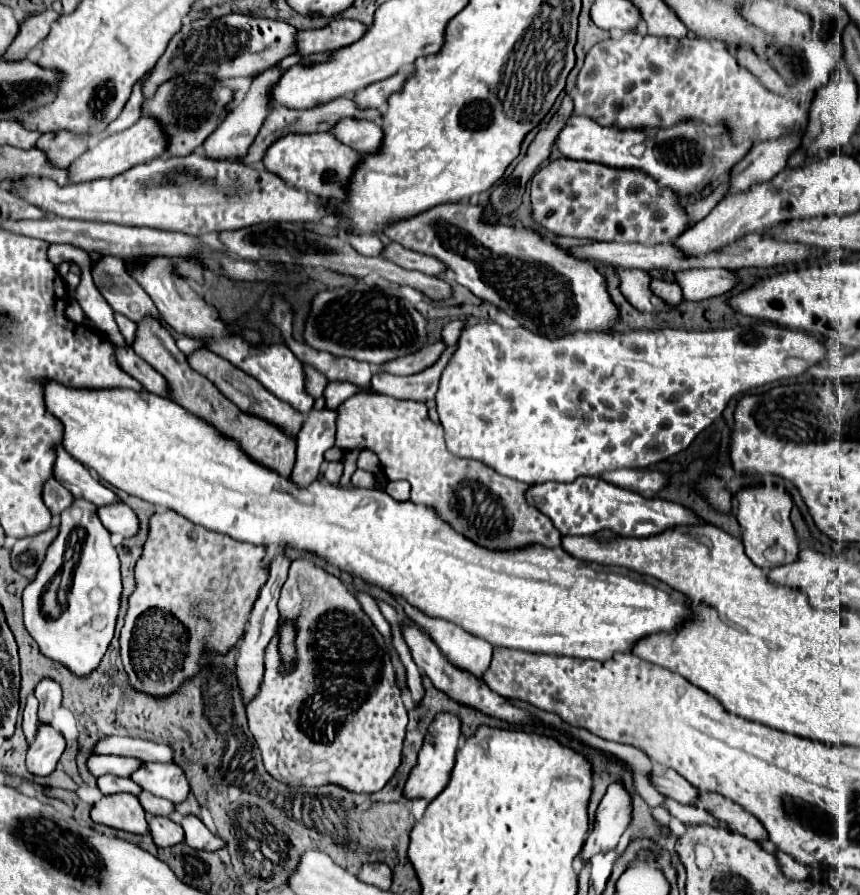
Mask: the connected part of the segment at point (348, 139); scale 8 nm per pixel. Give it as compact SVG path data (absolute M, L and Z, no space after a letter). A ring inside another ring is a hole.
M344 118L334 126L332 132L340 142L364 154L376 154L384 138L380 124L368 120L354 120L354 118Z

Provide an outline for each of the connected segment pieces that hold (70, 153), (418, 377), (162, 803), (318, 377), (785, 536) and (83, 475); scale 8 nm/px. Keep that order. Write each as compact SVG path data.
M56 132L56 134L42 134L36 142L36 148L42 150L52 166L66 168L72 164L78 156L86 152L86 136L72 136L68 132Z
M454 346L446 348L440 360L420 374L392 376L390 372L378 372L370 380L370 390L382 396L392 396L400 400L418 400L418 402L434 400L438 390L438 378L446 368L446 362L450 360L450 354L454 354Z
M142 792L142 794L138 794L138 800L140 800L140 804L142 804L142 808L146 810L146 812L152 812L152 814L160 814L160 816L170 816L172 812L174 812L174 804L172 802L168 802L168 800L164 800L164 798L158 798L158 796L154 796L154 794L150 794L150 792Z
M302 364L302 366L306 368L306 374L308 374L308 390L310 390L310 396L314 400L318 400L322 396L322 392L324 392L326 384L328 384L328 378L320 370L316 370L314 366L310 366L310 364Z
M758 486L758 488L740 490L736 500L738 500L736 518L738 524L742 526L742 542L746 556L764 570L782 566L786 562L794 562L794 558L798 558L800 546L794 526L790 522L790 510L792 510L790 496L782 488Z
M56 446L56 462L54 462L54 478L70 490L74 500L86 498L96 506L108 506L118 502L118 496L102 486L78 460L74 460L62 446Z

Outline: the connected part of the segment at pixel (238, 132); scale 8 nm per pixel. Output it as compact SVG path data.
M272 66L270 70L264 70L262 74L258 74L252 80L250 90L246 92L244 100L238 102L234 106L234 110L224 118L222 126L218 126L204 142L204 154L212 160L234 160L240 162L246 156L246 150L250 148L250 142L254 142L258 130L262 128L262 122L266 120L266 114L270 112L270 98L266 98L266 94L270 94L270 86L274 86L274 82L278 82L278 74L282 74L280 66Z

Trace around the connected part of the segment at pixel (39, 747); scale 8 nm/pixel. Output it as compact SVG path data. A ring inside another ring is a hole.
M40 724L34 744L30 744L26 754L26 768L34 776L48 776L54 772L62 752L66 748L64 738L46 724Z

